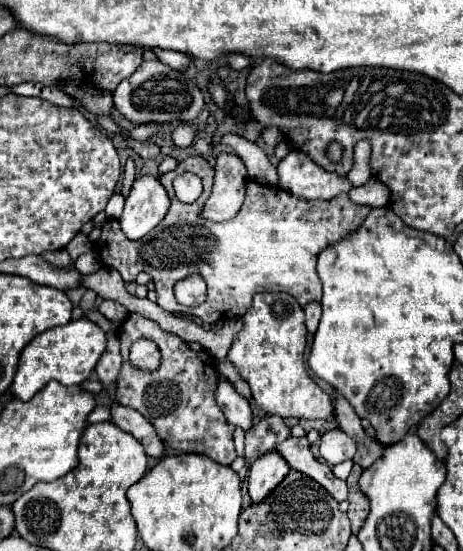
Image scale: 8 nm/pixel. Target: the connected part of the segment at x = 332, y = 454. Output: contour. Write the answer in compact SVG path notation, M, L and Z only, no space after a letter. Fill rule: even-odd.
M333 428L321 436L319 446L321 456L327 460L327 464L335 466L343 460L351 460L357 452L357 444L351 436L347 436L341 428Z

